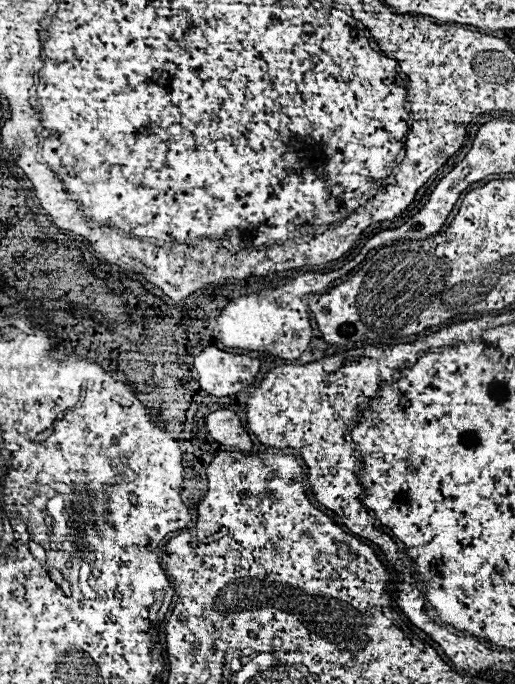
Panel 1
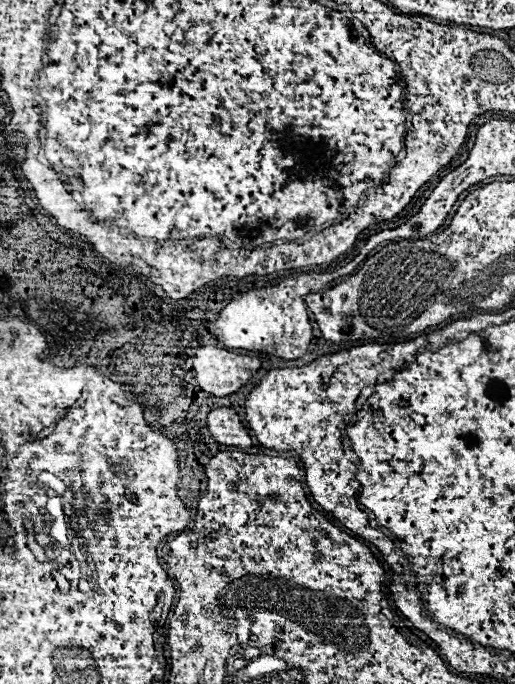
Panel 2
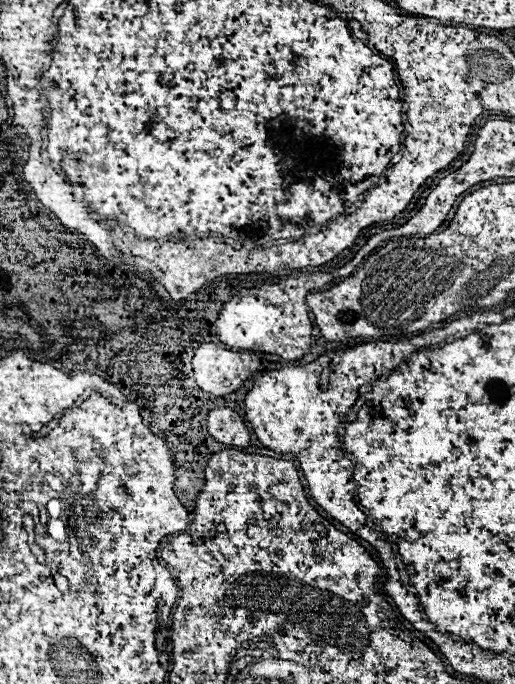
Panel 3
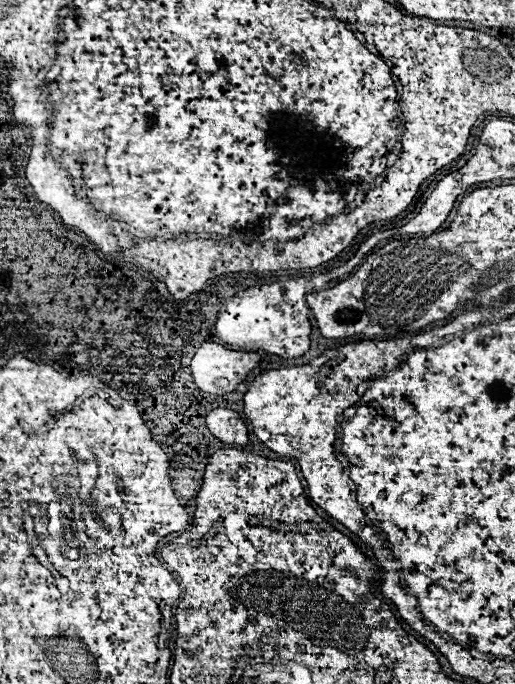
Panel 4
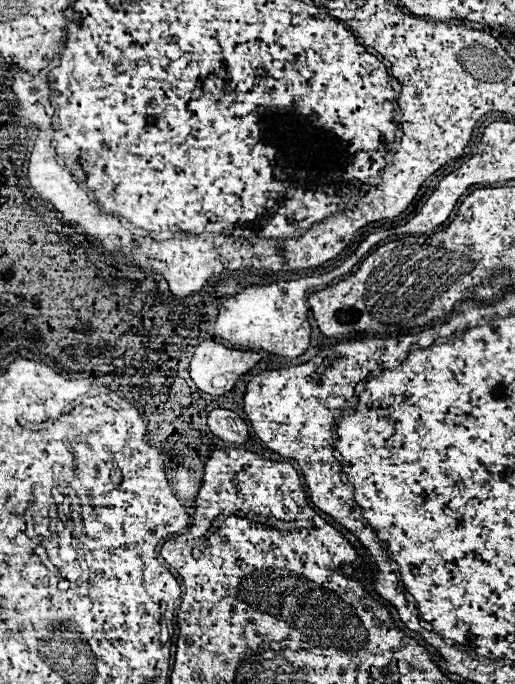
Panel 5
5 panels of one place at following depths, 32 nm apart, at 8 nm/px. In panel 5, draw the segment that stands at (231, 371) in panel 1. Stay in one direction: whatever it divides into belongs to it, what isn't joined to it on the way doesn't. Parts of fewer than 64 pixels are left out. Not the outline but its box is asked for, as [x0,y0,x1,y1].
[190,340,260,396]

